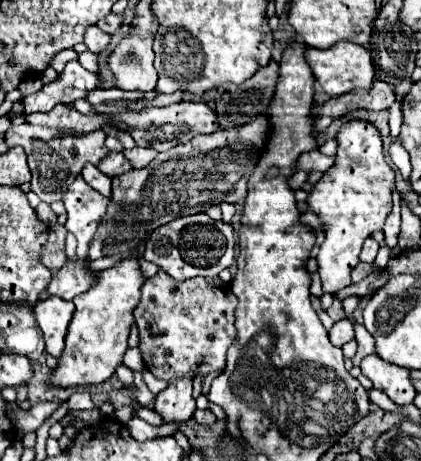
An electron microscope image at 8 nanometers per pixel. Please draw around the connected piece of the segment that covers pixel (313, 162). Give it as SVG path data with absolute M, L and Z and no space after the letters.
M312 150L312 152L304 152L304 156L300 156L300 160L296 160L296 168L294 170L320 170L326 172L330 166L334 164L334 158L324 156L320 150Z

